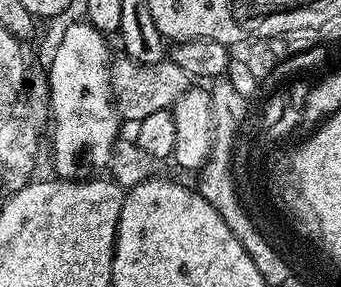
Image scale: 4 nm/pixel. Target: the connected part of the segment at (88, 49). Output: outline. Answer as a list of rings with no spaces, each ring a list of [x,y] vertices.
[[[80,20],[70,24],[64,31],[62,39],[52,52],[51,59],[56,63],[56,73],[48,75],[48,104],[60,103],[60,83],[68,83],[68,93],[62,97],[68,101],[68,113],[58,117],[56,113],[49,113],[46,129],[47,140],[53,137],[66,137],[58,139],[60,143],[48,143],[48,149],[54,161],[55,176],[70,180],[70,173],[78,171],[80,159],[84,157],[88,169],[92,174],[105,168],[110,162],[110,155],[119,138],[118,125],[120,118],[114,108],[111,98],[111,63],[110,49],[105,34],[89,24],[87,20]]]

